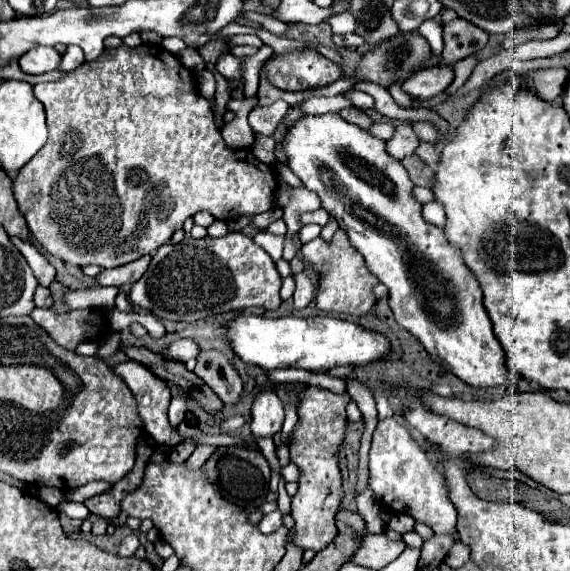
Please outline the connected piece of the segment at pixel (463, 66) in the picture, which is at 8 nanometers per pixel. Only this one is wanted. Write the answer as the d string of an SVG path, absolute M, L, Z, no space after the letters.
M468 56L468 58L456 62L456 64L454 64L454 74L456 74L456 78L454 78L452 86L450 86L446 92L448 92L448 94L456 92L456 90L468 80L468 76L472 74L472 70L474 70L476 64L478 64L478 58L476 58L476 56Z

